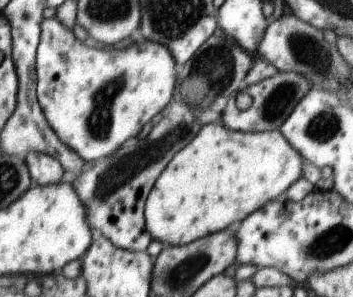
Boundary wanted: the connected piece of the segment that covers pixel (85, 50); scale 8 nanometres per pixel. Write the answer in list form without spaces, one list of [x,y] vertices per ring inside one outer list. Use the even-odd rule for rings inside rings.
[[[45,18],[45,21],[43,21],[43,37],[41,37],[38,47],[37,60],[37,93],[39,103],[41,103],[43,111],[45,111],[47,121],[49,121],[51,127],[53,127],[53,131],[59,135],[59,139],[63,141],[63,144],[69,145],[69,147],[71,147],[79,157],[83,157],[85,161],[97,161],[97,159],[103,159],[103,157],[117,152],[127,140],[136,138],[137,135],[141,133],[141,129],[172,102],[173,95],[175,95],[175,87],[177,87],[177,77],[181,77],[181,75],[176,75],[175,64],[177,63],[174,54],[171,53],[171,49],[169,49],[167,45],[161,45],[161,43],[155,43],[155,41],[149,41],[149,39],[139,37],[135,43],[127,48],[106,51],[105,49],[95,49],[95,47],[89,47],[89,45],[85,45],[85,43],[77,39],[77,37],[73,35],[73,28],[69,29],[69,27],[65,27],[59,19]]]

